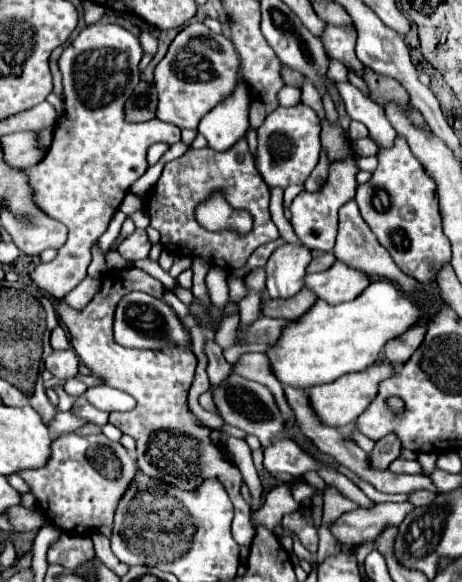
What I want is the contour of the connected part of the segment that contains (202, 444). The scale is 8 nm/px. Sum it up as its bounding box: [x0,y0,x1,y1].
[58,268,255,547]

